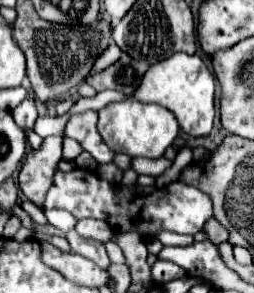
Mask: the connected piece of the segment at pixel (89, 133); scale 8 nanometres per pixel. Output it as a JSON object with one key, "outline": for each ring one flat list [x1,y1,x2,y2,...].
{"outline":[[86,111,86,113,80,113,80,115,72,115,68,125,66,125,64,137,76,139,82,145,82,149,88,151,94,157,96,173,100,175,100,167,112,163,114,153,110,151,110,147,106,147,104,139,100,137,100,133,96,129,96,121,98,121,96,111]]}

